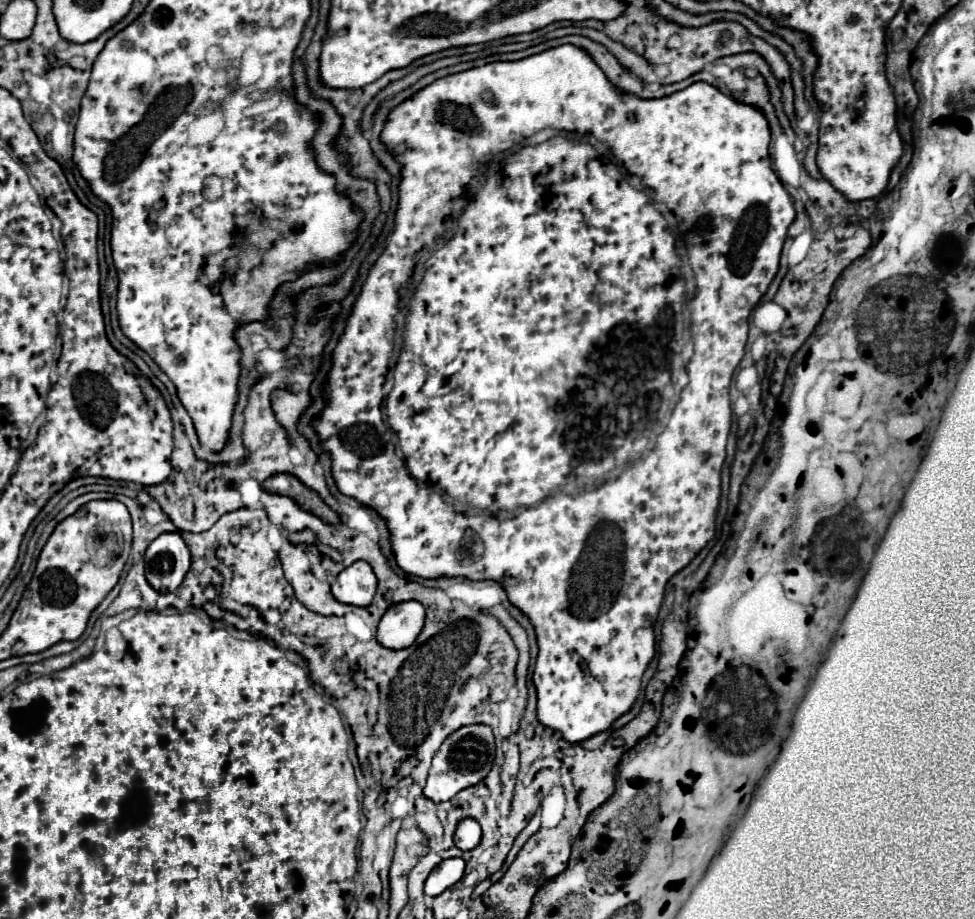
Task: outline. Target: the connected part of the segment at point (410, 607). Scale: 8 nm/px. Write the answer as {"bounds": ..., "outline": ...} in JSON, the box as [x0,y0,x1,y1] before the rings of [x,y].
{"bounds":[376,602,424,650],"outline":[[[400,602],[390,606],[382,616],[376,640],[390,650],[402,650],[414,644],[424,626],[424,606],[420,602]]]}

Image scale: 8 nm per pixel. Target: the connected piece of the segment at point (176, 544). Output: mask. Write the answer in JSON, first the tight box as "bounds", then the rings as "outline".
{"bounds":[144,532,190,592],"outline":[[[166,532],[148,546],[144,560],[150,586],[158,592],[174,592],[190,568],[190,550],[178,532]]]}

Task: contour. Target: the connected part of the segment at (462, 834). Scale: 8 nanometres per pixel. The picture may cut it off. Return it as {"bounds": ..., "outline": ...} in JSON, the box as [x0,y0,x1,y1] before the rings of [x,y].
{"bounds":[454,818,480,850],"outline":[[[464,818],[458,822],[456,832],[454,832],[454,842],[460,850],[472,850],[480,844],[480,824],[474,818]]]}

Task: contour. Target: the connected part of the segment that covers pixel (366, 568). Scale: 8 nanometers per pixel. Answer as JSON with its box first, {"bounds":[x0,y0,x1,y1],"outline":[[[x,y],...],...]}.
{"bounds":[332,562,376,606],"outline":[[[354,562],[348,568],[344,568],[334,584],[332,594],[338,602],[352,604],[352,606],[368,606],[376,592],[376,576],[368,562]]]}

